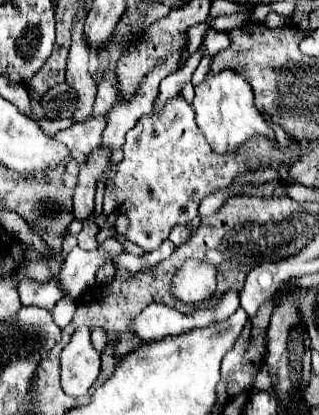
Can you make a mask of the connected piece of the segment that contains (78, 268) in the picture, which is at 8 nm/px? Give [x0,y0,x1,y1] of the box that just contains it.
[54,246,112,298]

